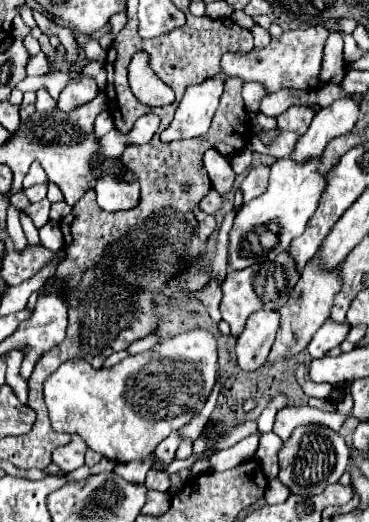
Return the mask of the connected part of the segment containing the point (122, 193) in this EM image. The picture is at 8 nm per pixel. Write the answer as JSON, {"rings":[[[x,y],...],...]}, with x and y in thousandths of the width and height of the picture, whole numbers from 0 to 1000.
{"rings":[[[287,305],[271,316],[271,328],[276,331],[260,339],[260,354],[255,354],[266,393],[293,406],[369,397],[379,381],[374,351],[336,347],[325,339],[320,305]]]}

